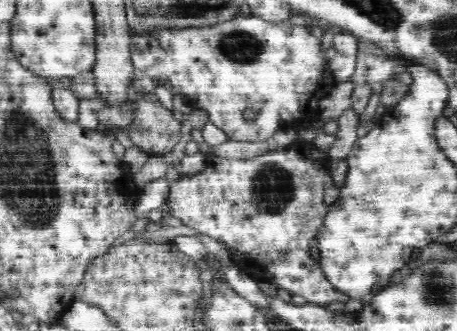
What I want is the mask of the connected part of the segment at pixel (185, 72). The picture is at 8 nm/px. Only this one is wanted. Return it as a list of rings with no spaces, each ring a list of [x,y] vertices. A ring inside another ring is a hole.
[[[236,16],[234,20],[220,22],[218,26],[152,28],[152,32],[132,35],[132,65],[136,73],[167,84],[174,93],[188,97],[195,107],[203,109],[209,121],[220,128],[230,140],[262,142],[283,127],[299,128],[319,119],[321,101],[327,98],[336,84],[322,54],[321,41],[312,35],[310,28],[292,21],[270,22],[260,16]],[[245,109],[256,111],[254,120],[244,118]]]

